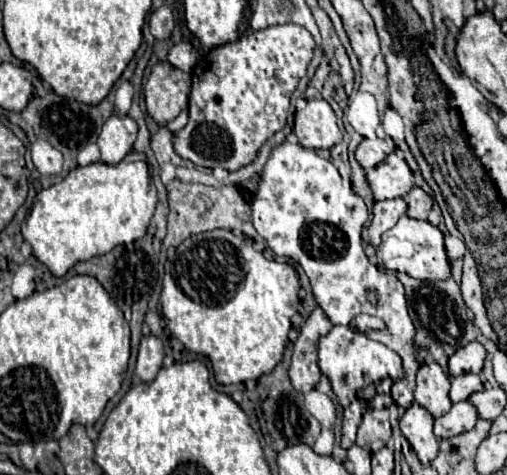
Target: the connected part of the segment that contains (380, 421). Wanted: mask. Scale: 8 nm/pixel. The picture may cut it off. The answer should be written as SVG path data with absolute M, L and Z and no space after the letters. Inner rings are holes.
M367 411L363 415L363 423L359 425L357 433L357 445L367 449L367 451L377 451L381 449L387 439L391 437L391 427L389 427L389 411Z

